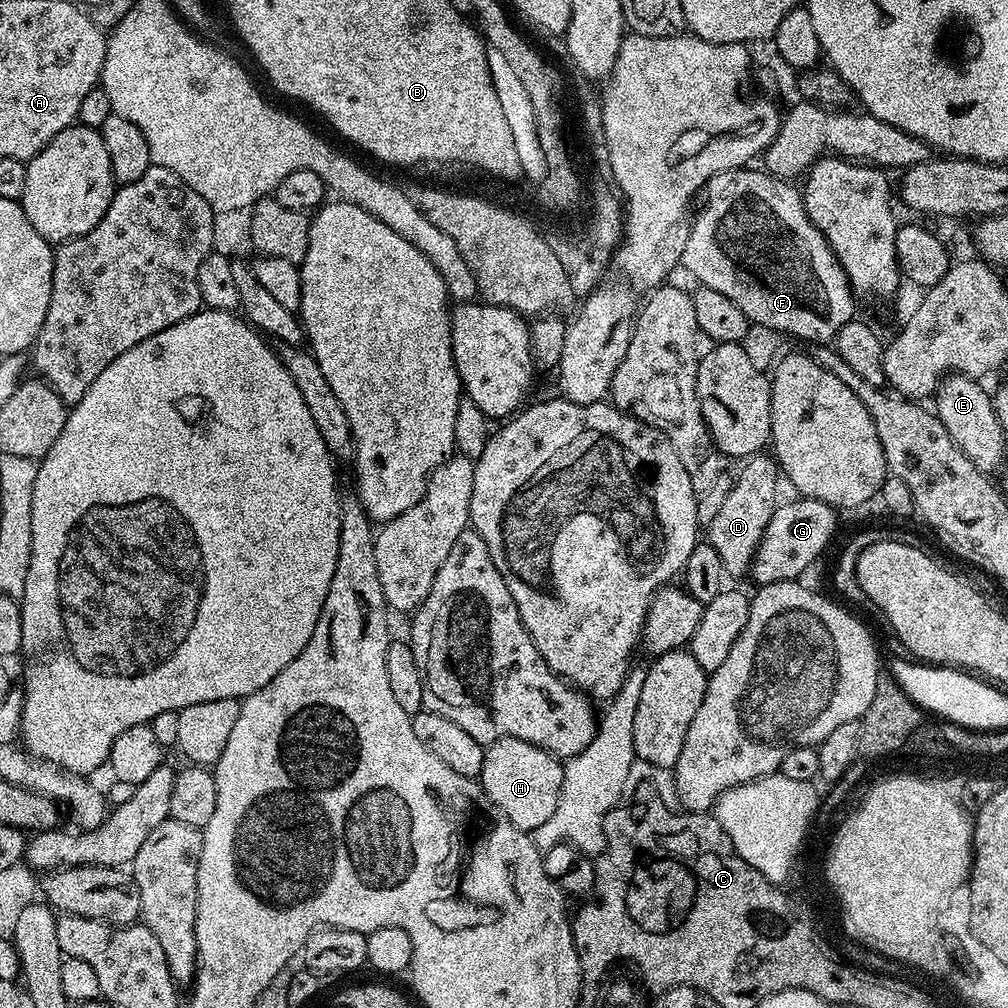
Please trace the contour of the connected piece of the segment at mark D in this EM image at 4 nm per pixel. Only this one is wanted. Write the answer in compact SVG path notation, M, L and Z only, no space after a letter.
M757 454L745 464L748 465L741 470L740 477L717 506L706 536L707 543L718 550L718 558L722 558L722 566L729 577L740 576L743 572L745 575L751 569L766 526L770 526L770 518L778 507L776 483L782 480L782 473L771 455Z

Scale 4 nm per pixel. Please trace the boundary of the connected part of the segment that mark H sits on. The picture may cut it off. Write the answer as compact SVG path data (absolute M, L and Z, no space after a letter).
M507 736L485 747L478 783L488 801L514 827L531 834L558 807L563 777L564 764L557 757L530 742L522 742L522 738Z

